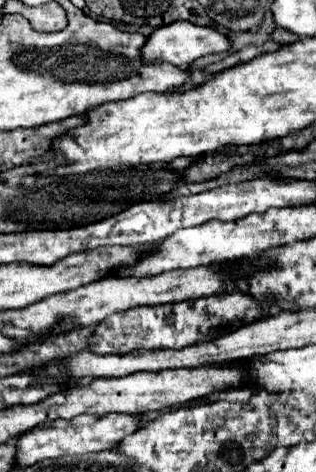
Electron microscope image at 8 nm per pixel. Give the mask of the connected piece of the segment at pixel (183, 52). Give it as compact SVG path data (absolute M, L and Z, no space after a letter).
M179 21L179 23L171 23L167 27L159 27L157 31L153 31L143 47L143 57L149 63L167 61L177 67L189 67L199 57L205 57L211 53L223 53L229 49L231 49L231 39L225 33L217 31L215 27L199 27L193 23Z

